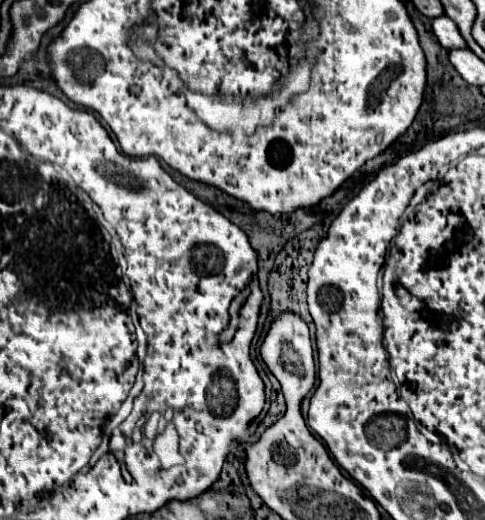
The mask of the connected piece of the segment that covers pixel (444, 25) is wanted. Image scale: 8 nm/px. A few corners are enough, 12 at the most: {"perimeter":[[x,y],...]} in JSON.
{"perimeter":[[448,16],[432,20],[438,42],[448,48],[468,48],[458,26]]}

